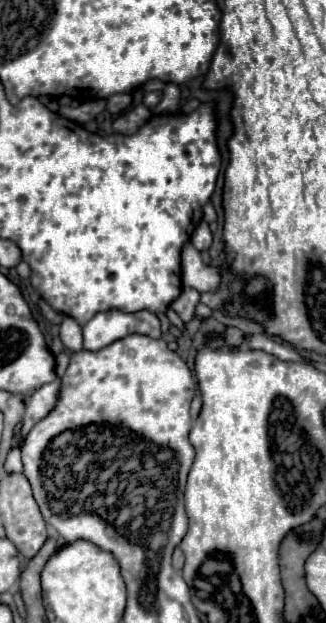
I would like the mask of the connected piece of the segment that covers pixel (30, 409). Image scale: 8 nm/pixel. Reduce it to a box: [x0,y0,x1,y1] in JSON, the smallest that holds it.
[21,379,61,437]

